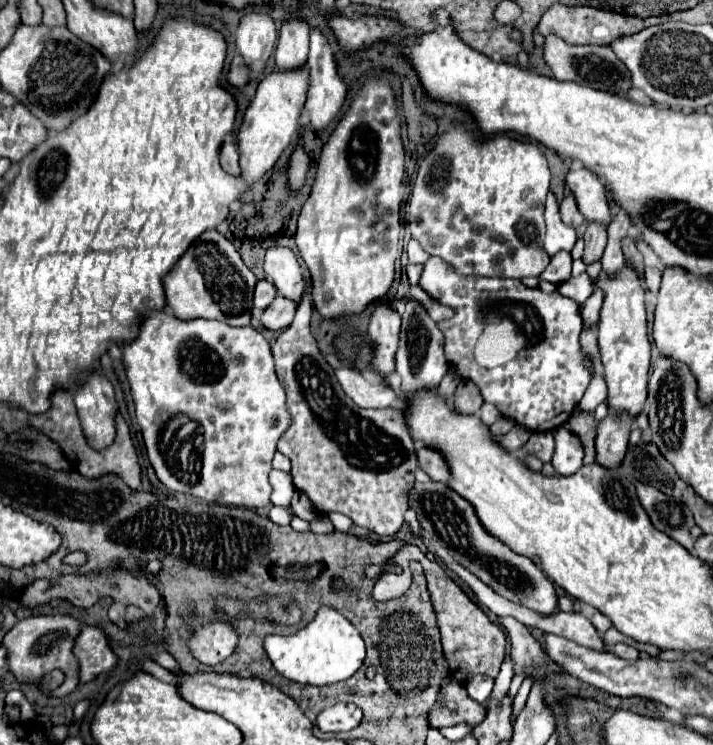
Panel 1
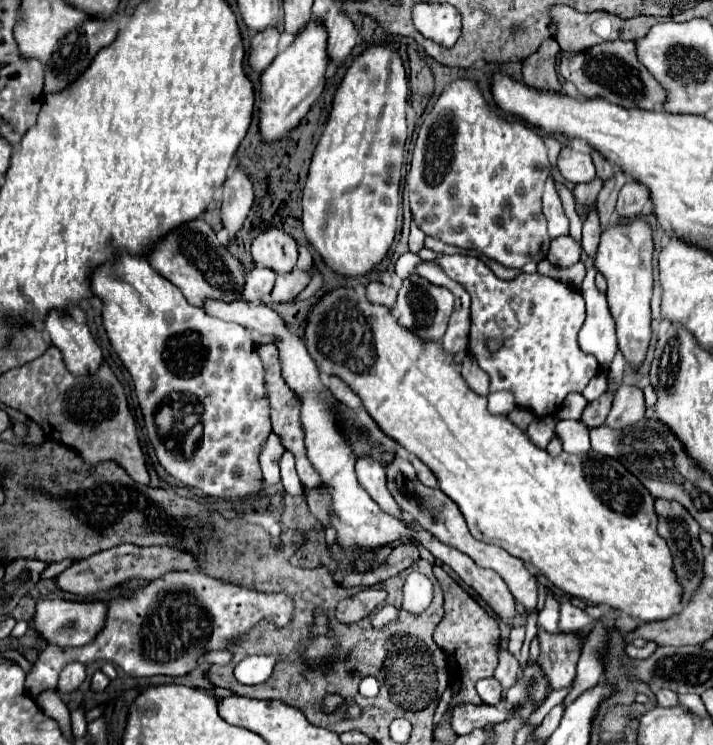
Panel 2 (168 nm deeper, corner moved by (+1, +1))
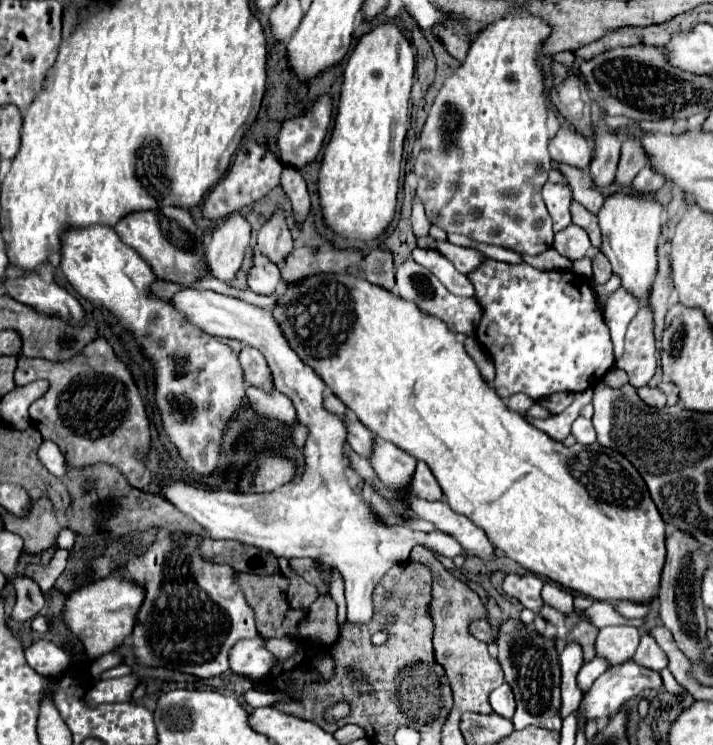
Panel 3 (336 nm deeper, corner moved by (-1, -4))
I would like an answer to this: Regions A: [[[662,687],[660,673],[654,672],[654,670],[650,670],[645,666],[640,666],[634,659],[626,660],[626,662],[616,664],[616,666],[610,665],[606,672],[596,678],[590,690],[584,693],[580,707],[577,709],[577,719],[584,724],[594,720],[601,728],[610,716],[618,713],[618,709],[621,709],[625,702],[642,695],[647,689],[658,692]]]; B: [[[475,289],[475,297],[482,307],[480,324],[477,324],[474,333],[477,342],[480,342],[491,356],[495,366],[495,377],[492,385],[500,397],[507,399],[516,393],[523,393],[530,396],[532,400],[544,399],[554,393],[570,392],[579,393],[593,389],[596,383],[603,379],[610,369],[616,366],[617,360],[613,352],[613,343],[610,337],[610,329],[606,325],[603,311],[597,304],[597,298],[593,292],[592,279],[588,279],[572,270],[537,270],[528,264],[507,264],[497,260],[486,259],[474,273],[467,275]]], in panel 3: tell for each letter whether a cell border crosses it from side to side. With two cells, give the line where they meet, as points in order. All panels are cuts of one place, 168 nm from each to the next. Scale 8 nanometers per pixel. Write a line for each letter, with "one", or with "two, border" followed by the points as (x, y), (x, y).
A: one
B: one

